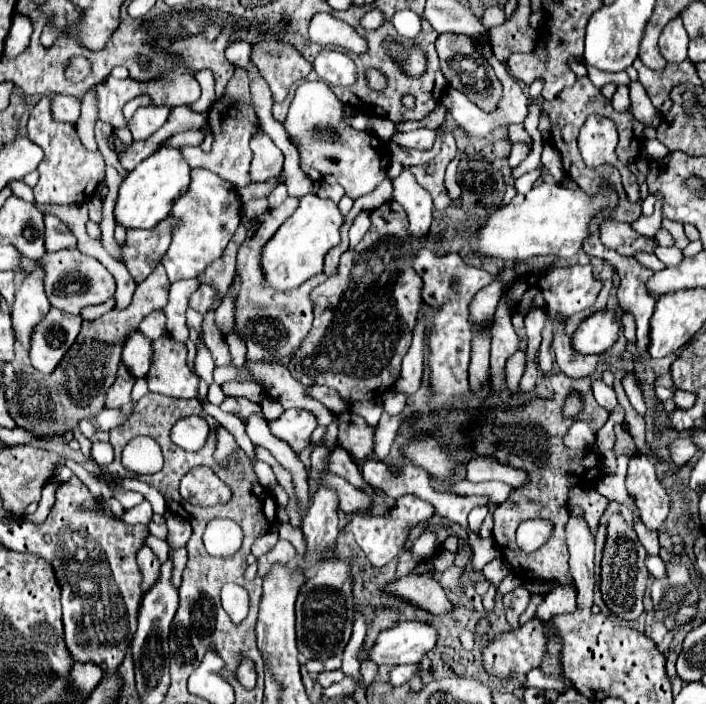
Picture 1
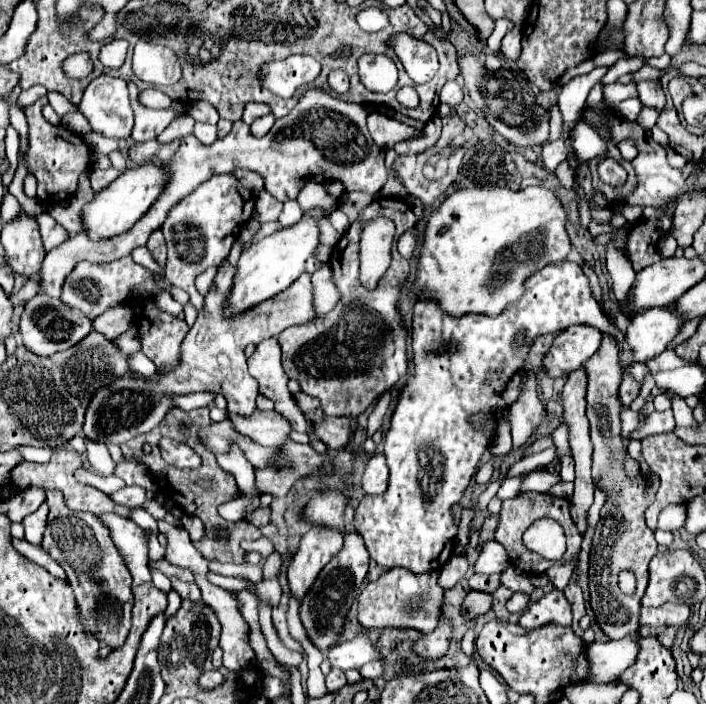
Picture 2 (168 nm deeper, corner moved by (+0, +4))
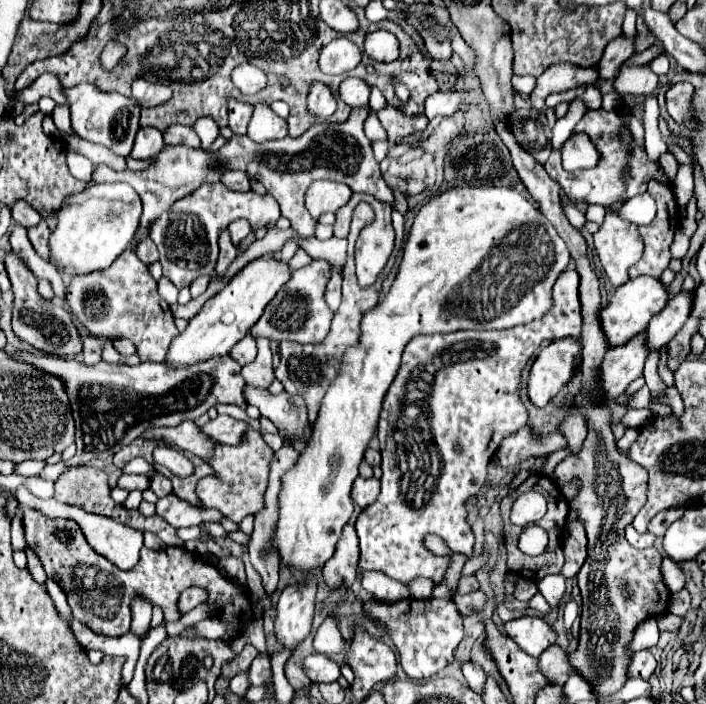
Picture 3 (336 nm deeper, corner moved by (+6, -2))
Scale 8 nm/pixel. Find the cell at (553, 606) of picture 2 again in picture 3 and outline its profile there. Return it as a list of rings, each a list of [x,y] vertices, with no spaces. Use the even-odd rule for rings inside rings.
[[[520,617],[514,621],[508,621],[504,625],[506,635],[520,645],[522,651],[526,651],[532,657],[540,657],[544,649],[548,649],[556,641],[554,629],[540,617]]]

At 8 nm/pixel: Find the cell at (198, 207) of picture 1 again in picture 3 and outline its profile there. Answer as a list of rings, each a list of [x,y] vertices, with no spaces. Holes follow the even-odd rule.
[[[222,183],[204,185],[192,191],[192,195],[178,199],[160,219],[152,223],[148,229],[148,237],[156,243],[160,251],[160,263],[164,267],[164,275],[178,287],[188,287],[196,277],[210,275],[216,267],[218,259],[218,235],[220,229],[228,227],[230,221],[246,217],[254,229],[268,225],[270,229],[280,217],[280,207],[272,195],[258,195],[254,191],[236,193],[228,191]]]

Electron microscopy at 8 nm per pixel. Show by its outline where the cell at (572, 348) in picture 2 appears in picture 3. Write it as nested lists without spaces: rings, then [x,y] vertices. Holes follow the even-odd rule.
[[[566,337],[552,341],[536,357],[530,377],[528,395],[536,407],[546,407],[548,401],[574,377],[580,363],[580,345],[576,339]]]

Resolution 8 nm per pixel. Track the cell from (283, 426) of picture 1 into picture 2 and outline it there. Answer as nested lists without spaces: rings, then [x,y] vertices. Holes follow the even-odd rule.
[[[254,411],[254,415],[248,419],[238,417],[234,413],[228,413],[228,417],[232,419],[234,427],[242,435],[252,437],[254,441],[258,441],[260,445],[266,445],[266,447],[278,449],[280,445],[284,445],[290,439],[290,433],[292,433],[290,421],[284,419],[276,411]]]

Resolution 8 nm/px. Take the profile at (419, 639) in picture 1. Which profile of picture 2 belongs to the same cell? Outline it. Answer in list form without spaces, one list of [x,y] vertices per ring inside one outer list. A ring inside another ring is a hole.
[[[356,637],[350,641],[342,641],[340,645],[334,645],[328,651],[328,659],[332,667],[348,671],[348,669],[360,669],[362,665],[372,661],[380,661],[382,653],[368,637]]]

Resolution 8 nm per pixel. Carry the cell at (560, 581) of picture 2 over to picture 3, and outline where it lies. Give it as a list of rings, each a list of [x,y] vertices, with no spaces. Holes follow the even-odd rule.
[[[570,521],[564,529],[564,557],[566,557],[566,563],[564,563],[562,573],[566,577],[578,575],[580,567],[584,565],[586,543],[588,543],[588,539],[586,539],[584,527],[578,521]]]

